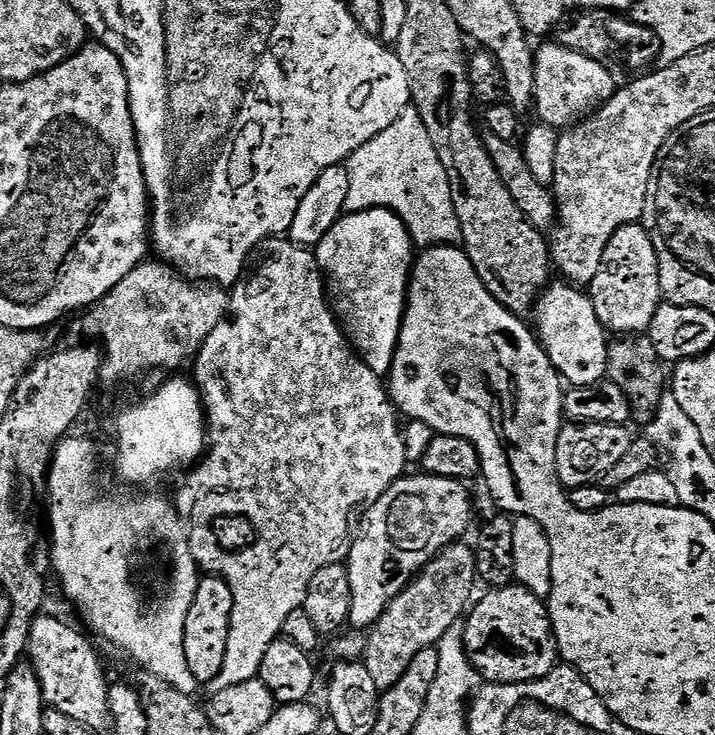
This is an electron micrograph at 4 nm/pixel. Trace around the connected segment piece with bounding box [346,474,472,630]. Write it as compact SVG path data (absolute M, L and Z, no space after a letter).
M411 474L405 475L399 480L395 480L392 485L386 490L386 494L382 494L382 498L378 498L370 505L370 507L363 513L364 521L359 524L355 529L354 535L350 540L350 547L348 550L348 558L346 561L346 567L348 569L348 581L350 582L350 594L348 595L348 611L346 613L347 623L352 623L351 626L356 630L368 630L372 625L378 622L378 618L386 610L386 606L390 606L390 602L400 593L409 582L415 578L416 573L420 572L425 565L432 560L432 557L440 552L444 548L447 548L449 544L457 543L461 539L460 536L468 527L472 524L472 500L468 497L468 492L463 483L459 480L451 480L450 478L438 478L437 476L430 476L427 474L419 474L420 476L411 476Z

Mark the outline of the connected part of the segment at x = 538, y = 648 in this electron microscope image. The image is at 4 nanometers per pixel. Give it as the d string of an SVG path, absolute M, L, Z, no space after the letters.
M519 586L483 594L463 621L464 653L477 673L490 684L525 684L550 674L558 663L558 649L545 601Z

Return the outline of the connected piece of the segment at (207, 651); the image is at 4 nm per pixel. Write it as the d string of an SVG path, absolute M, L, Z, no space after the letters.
M211 574L203 577L200 585L195 585L190 602L190 610L184 623L184 649L186 666L196 679L197 685L210 686L226 662L226 638L230 634L232 617L232 595L230 586L221 576Z

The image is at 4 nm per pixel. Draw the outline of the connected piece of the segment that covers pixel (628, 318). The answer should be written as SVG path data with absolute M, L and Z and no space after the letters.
M643 223L622 226L614 234L614 238L610 238L602 254L598 274L590 285L590 295L594 310L609 333L647 333L654 314L660 309L662 293L658 254Z

